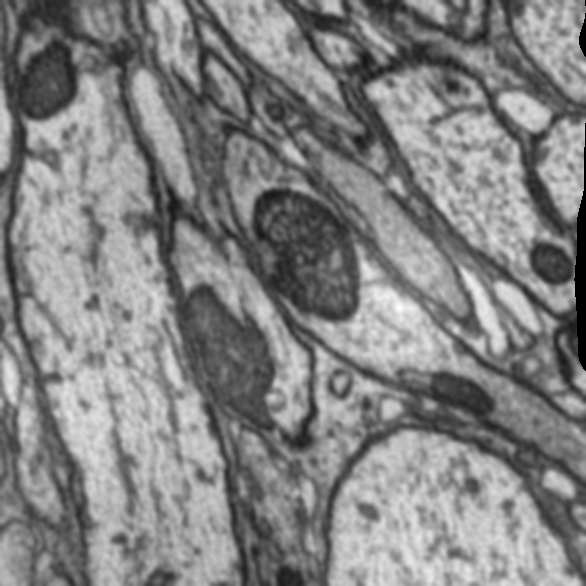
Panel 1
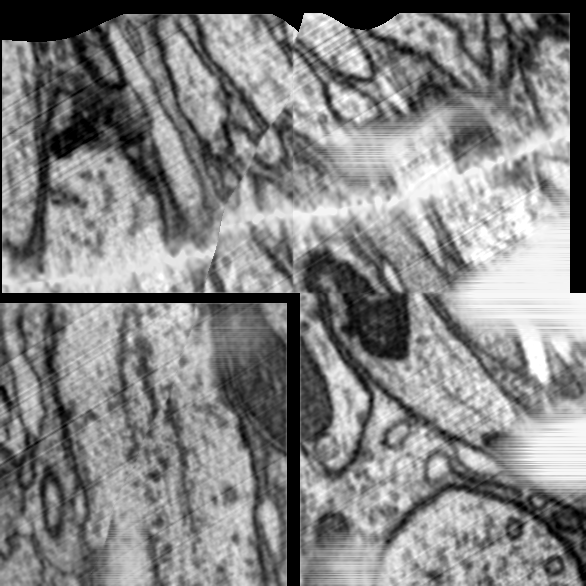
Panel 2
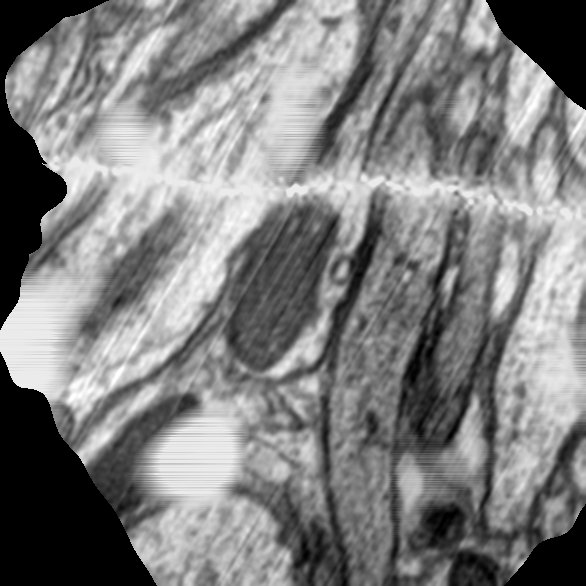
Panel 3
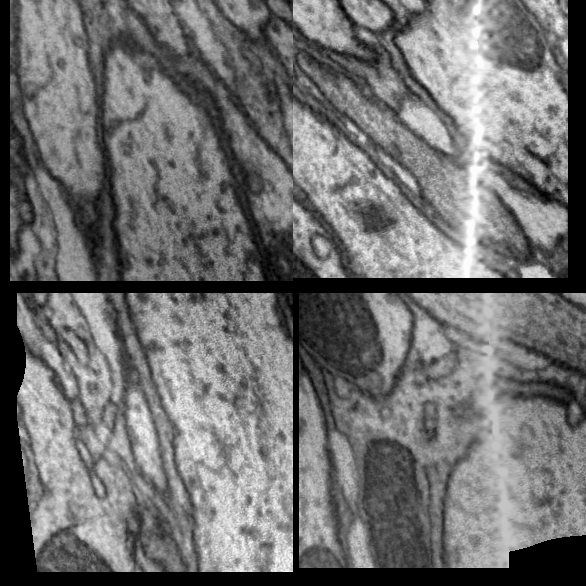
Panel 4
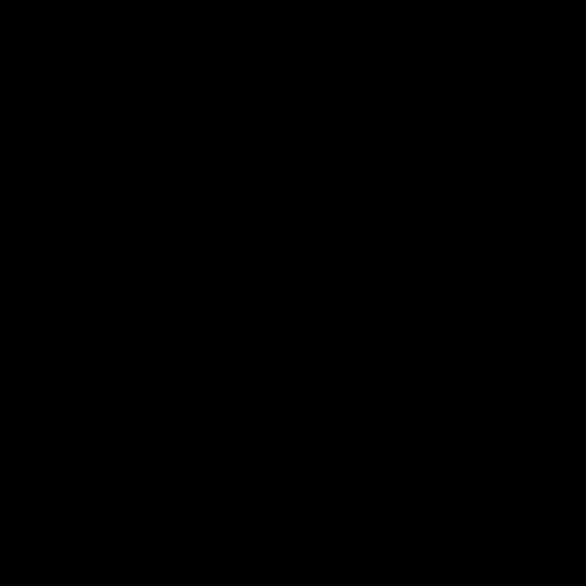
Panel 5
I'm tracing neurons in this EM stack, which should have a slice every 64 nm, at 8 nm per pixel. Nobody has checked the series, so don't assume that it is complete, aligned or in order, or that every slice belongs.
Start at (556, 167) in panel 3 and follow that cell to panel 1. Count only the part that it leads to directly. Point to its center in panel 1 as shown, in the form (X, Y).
(340, 52)

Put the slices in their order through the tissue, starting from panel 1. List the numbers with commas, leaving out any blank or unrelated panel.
1, 2, 4, 3

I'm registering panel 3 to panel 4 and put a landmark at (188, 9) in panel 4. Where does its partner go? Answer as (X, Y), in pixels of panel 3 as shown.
(440, 6)

